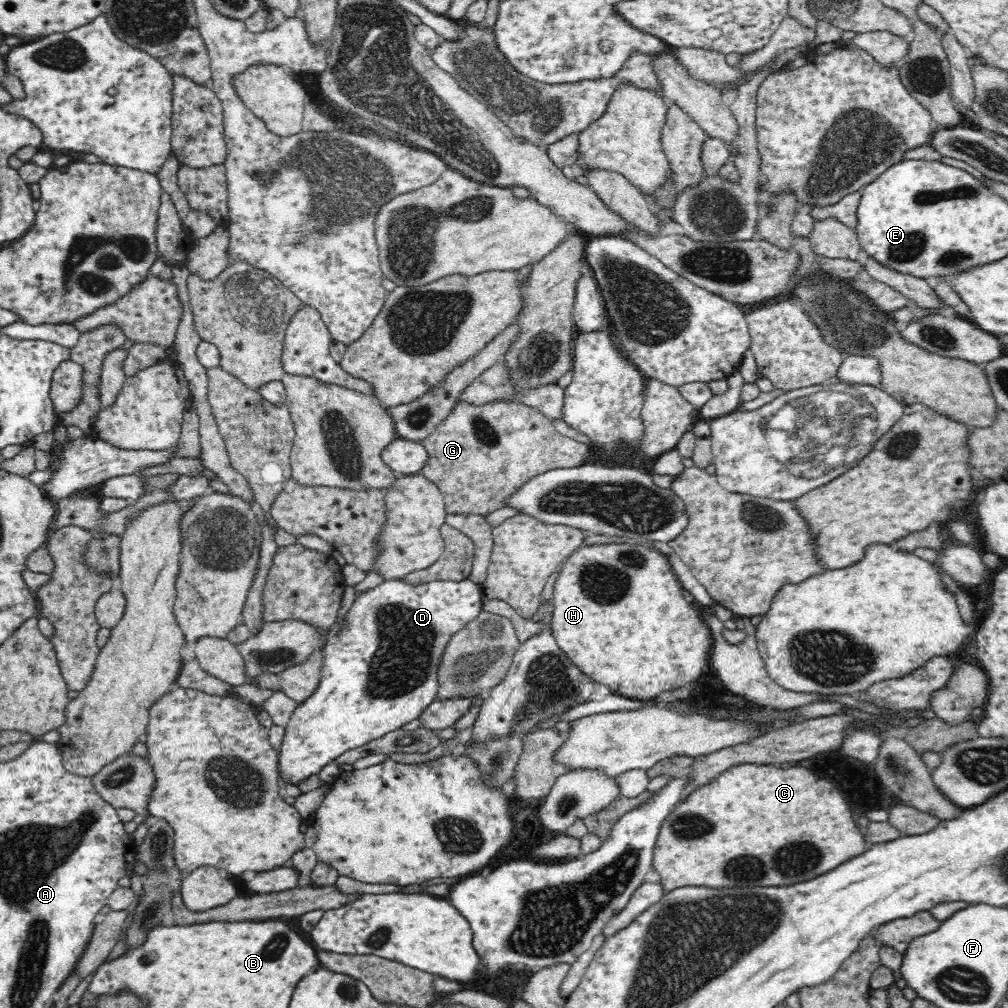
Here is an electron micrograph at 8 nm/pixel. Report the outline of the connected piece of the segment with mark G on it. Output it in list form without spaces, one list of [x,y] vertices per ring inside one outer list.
[[[524,402],[457,403],[446,420],[419,444],[428,454],[426,466],[421,471],[443,493],[446,511],[450,514],[492,514],[504,507],[506,500],[518,493],[532,478],[556,468],[586,465],[590,454],[590,447],[562,436],[546,415]]]

